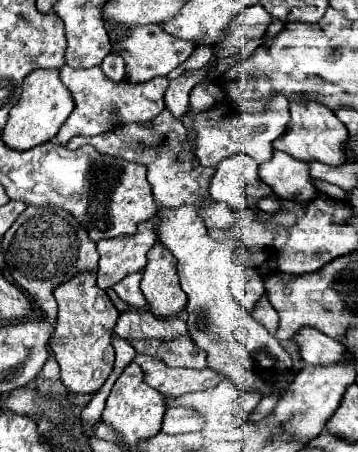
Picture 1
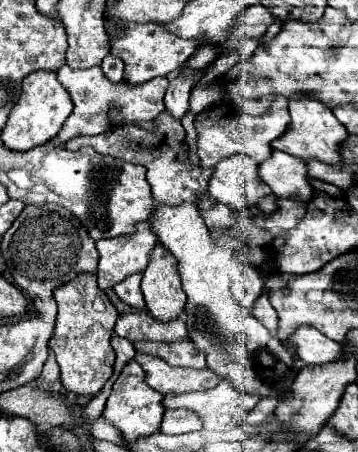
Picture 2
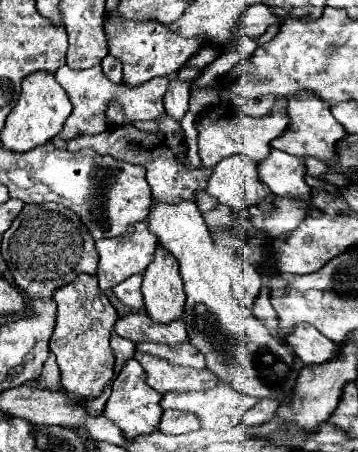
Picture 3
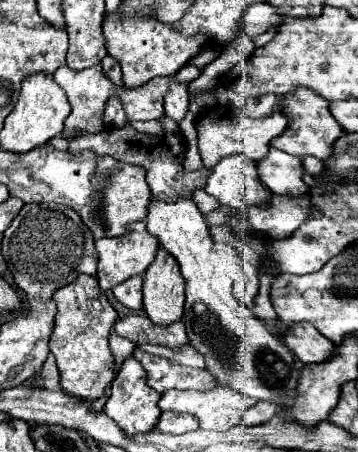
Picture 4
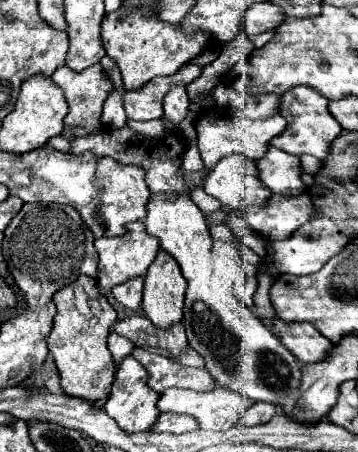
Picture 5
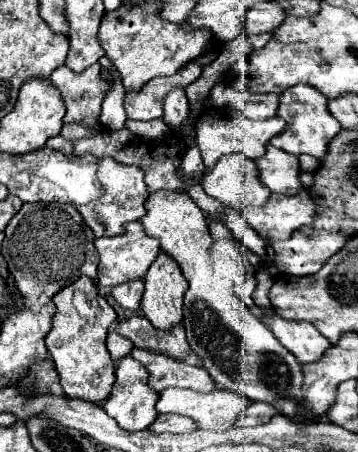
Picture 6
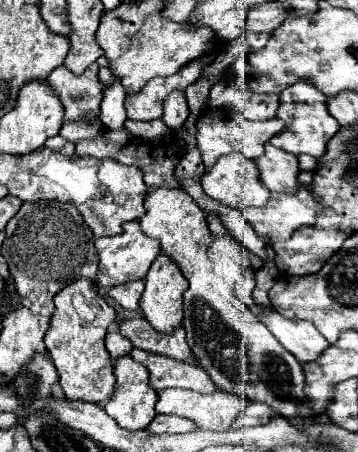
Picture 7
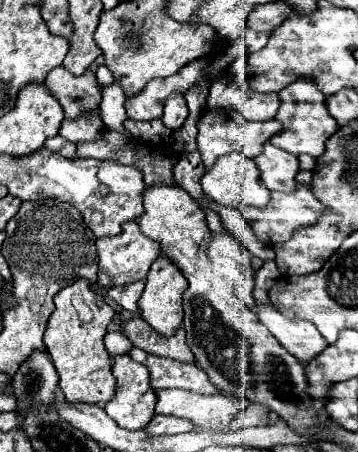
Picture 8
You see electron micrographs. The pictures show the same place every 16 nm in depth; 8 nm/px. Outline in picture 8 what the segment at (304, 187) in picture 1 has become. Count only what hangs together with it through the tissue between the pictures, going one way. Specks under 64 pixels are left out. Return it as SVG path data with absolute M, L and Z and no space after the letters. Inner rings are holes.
M270 142L264 144L264 152L256 158L252 158L260 170L262 182L270 190L278 192L292 192L296 186L294 176L298 172L298 158L284 152L282 148L272 146Z

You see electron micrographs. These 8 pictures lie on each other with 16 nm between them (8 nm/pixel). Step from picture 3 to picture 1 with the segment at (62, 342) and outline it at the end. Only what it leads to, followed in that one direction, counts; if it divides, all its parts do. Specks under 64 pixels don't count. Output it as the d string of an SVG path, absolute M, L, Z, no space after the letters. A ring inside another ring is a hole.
M94 272L76 274L72 280L54 290L54 298L58 302L58 318L50 338L50 348L56 356L56 362L60 364L62 384L72 394L94 396L112 374L114 350L110 346L110 338L118 320L118 310L106 292L98 288Z

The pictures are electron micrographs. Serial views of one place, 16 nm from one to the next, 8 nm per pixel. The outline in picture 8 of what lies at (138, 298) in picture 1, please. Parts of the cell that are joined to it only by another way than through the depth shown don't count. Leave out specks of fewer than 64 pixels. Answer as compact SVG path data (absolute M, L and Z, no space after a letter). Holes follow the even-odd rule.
M132 282L132 284L126 284L126 286L114 286L108 290L108 296L120 304L124 310L130 310L130 312L136 312L138 310L138 298L144 290L144 282Z

